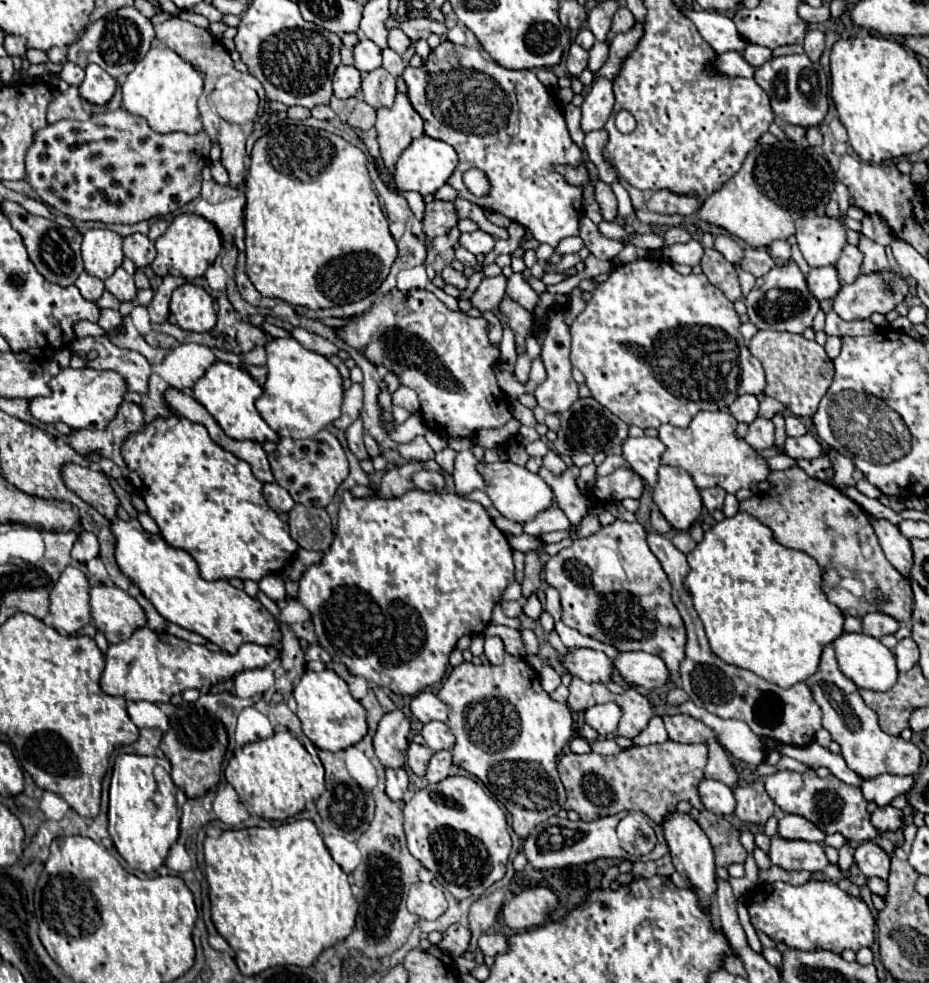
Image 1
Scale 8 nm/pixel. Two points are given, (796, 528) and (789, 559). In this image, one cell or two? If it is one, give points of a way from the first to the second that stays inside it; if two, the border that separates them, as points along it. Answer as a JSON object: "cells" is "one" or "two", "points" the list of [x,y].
{"cells":"two","points":[[758,519],[764,526],[772,530],[776,542],[794,550],[806,552],[806,554],[809,554],[816,560],[822,571],[821,584]]}

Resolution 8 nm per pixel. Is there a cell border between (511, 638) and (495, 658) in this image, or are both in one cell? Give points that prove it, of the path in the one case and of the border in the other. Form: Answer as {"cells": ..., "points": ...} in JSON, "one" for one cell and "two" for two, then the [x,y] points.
{"cells":"two","points":[[486,637],[498,636],[498,638],[501,638],[505,651],[507,653]]}

